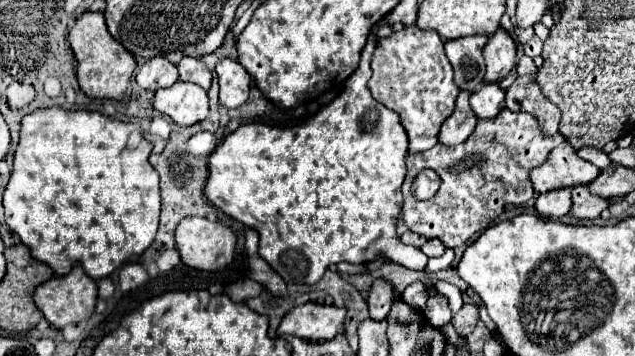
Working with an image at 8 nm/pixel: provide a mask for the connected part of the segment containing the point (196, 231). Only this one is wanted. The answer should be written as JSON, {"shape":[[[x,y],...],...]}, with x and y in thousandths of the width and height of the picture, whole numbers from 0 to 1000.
{"shape":[[[294,610],[294,615],[285,615],[285,626],[279,632],[276,683],[285,711],[285,733],[291,744],[304,756],[317,756],[317,761],[345,761],[367,733],[373,666],[367,643],[357,638],[354,626],[329,621],[323,610]]]}

